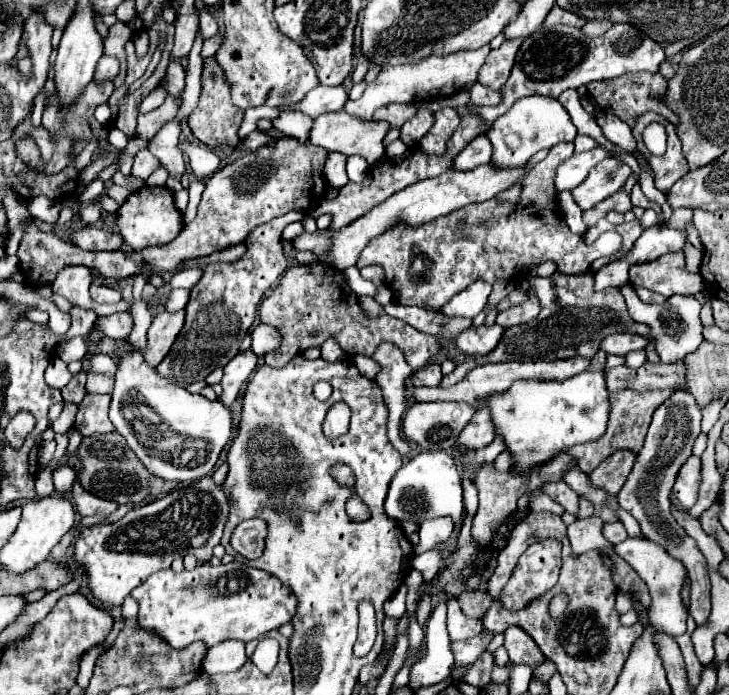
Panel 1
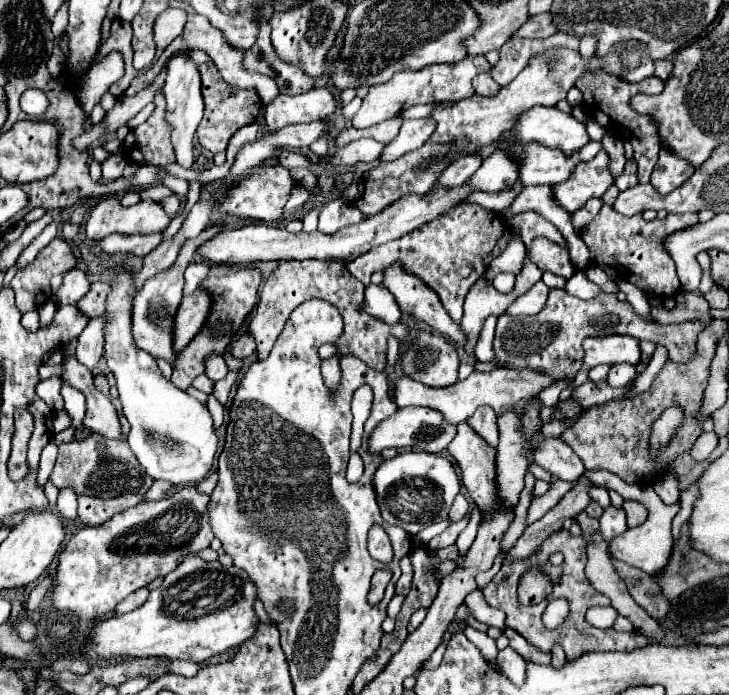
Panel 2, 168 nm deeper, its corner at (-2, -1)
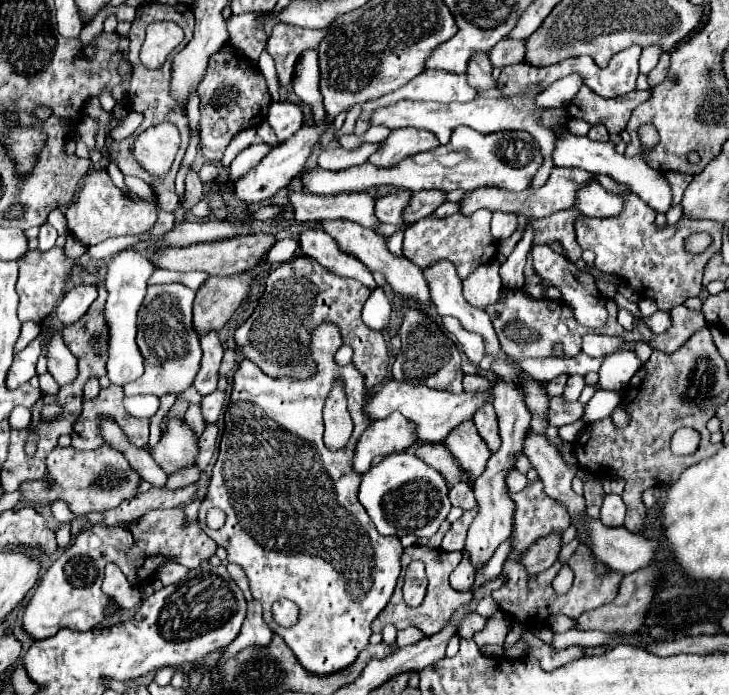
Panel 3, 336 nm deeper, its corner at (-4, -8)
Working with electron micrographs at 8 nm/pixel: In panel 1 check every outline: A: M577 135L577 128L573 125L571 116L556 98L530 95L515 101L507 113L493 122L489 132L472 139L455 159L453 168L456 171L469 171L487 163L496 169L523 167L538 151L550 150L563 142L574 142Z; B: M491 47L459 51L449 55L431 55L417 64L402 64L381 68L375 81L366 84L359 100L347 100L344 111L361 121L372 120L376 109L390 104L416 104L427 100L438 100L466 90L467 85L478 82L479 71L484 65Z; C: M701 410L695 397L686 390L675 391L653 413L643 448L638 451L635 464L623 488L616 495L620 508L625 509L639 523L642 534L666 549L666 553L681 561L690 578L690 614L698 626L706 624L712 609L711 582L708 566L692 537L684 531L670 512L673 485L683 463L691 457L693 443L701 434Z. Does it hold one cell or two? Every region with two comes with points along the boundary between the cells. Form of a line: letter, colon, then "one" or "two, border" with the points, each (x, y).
A: two, border (486, 134), (485, 136), (492, 149), (490, 162)
B: one
C: one

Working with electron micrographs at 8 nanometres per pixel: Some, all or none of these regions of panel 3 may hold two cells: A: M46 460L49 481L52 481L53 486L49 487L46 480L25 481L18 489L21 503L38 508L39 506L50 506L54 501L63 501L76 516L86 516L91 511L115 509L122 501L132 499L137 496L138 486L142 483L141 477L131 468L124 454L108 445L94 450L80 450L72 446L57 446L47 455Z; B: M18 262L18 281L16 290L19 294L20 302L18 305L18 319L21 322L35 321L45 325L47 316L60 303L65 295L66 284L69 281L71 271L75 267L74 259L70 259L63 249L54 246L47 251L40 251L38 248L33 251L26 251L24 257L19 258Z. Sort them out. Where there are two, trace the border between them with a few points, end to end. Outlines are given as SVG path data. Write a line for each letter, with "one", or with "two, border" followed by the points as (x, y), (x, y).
A: one
B: one

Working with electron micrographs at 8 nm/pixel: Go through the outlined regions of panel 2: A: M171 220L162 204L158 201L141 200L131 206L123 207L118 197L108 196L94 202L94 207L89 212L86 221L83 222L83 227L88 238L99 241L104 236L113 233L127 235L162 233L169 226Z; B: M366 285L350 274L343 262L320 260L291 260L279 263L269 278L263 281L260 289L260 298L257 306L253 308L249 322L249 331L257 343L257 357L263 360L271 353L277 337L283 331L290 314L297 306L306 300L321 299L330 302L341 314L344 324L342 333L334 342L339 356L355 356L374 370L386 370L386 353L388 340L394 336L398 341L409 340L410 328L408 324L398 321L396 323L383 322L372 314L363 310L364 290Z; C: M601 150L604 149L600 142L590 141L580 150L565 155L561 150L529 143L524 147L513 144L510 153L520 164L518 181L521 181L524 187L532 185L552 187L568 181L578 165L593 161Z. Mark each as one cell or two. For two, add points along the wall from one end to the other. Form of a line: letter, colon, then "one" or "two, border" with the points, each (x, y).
A: one
B: one
C: one

